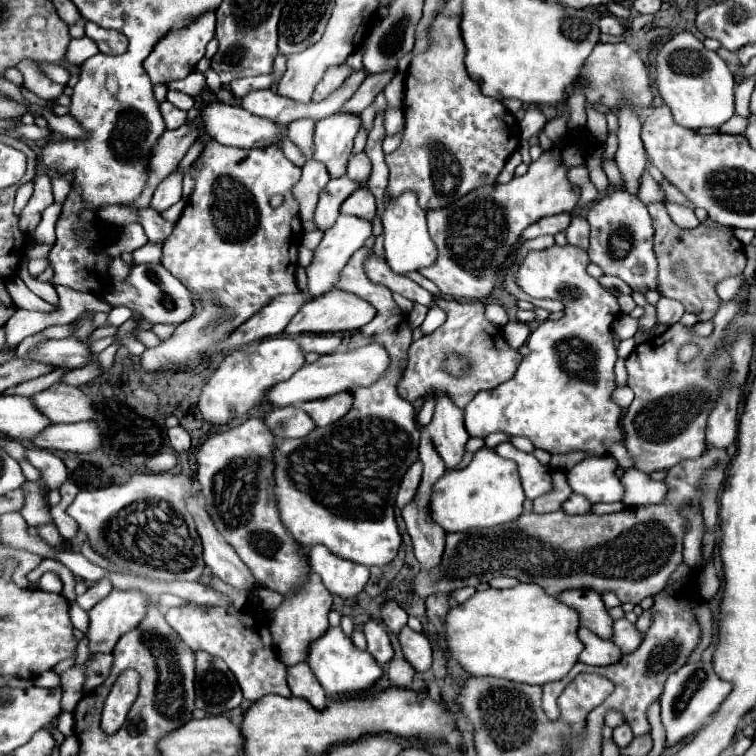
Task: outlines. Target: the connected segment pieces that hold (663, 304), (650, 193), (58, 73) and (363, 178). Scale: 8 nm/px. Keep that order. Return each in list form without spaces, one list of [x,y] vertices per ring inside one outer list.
[[[660,297],[660,301],[656,303],[656,313],[658,313],[658,323],[672,325],[672,323],[680,321],[680,317],[684,315],[684,307],[682,307],[680,301]]]
[[[646,167],[646,191],[640,191],[638,197],[640,197],[642,203],[646,203],[646,205],[650,205],[650,203],[666,203],[664,191],[662,191],[662,187],[652,179],[652,175],[648,173],[648,167]]]
[[[38,63],[38,65],[40,65],[40,69],[42,69],[42,73],[46,73],[46,77],[50,77],[52,81],[64,83],[64,85],[68,83],[70,73],[66,73],[62,65],[54,65],[54,63]]]
[[[363,151],[354,155],[354,157],[348,161],[346,175],[348,175],[350,179],[356,179],[360,185],[364,185],[364,187],[366,187],[366,181],[368,181],[368,177],[370,177],[370,169],[372,169],[370,159],[366,157]]]

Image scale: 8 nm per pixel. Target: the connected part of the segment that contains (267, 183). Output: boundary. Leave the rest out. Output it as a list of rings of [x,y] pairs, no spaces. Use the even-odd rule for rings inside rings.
[[[218,141],[206,143],[194,177],[196,185],[184,207],[184,215],[180,215],[172,235],[162,243],[162,265],[192,293],[196,311],[188,321],[180,323],[174,335],[164,339],[160,347],[146,349],[142,353],[138,365],[144,371],[170,363],[192,363],[202,351],[230,335],[274,297],[298,291],[294,275],[298,269],[296,259],[304,231],[298,215],[298,203],[290,195],[298,179],[300,167],[290,163],[274,145],[240,149],[220,145]]]

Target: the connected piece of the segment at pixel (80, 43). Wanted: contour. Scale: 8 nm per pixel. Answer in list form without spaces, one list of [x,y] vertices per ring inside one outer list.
[[[88,37],[72,39],[68,49],[66,49],[64,61],[70,63],[70,65],[82,65],[88,57],[92,57],[96,53],[98,53],[98,47],[96,47],[96,43],[92,39],[88,39]]]

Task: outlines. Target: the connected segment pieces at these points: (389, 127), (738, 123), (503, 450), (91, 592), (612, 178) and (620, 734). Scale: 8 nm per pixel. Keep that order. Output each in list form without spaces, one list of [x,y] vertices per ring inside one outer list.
[[[387,109],[384,116],[385,136],[392,136],[404,127],[404,114],[402,109]]]
[[[734,115],[732,119],[728,119],[728,123],[724,123],[724,125],[720,127],[720,133],[728,133],[728,135],[744,133],[744,131],[746,131],[746,125],[748,125],[748,119]]]
[[[500,443],[494,451],[504,459],[516,461],[528,499],[536,499],[552,491],[552,469],[548,465],[542,465],[534,455],[516,449],[512,443]]]
[[[102,577],[100,581],[96,581],[92,587],[88,587],[88,591],[80,597],[76,597],[78,605],[84,609],[84,611],[90,611],[92,605],[96,605],[102,597],[106,597],[108,593],[112,591],[112,583],[108,577]]]
[[[604,161],[604,171],[608,175],[608,181],[610,181],[610,187],[612,189],[620,189],[622,187],[622,177],[620,177],[620,171],[616,167],[614,161]]]
[[[626,723],[622,727],[616,727],[614,729],[614,743],[618,747],[626,747],[632,739],[634,739],[634,735],[632,735],[632,731],[630,731],[630,727]]]

